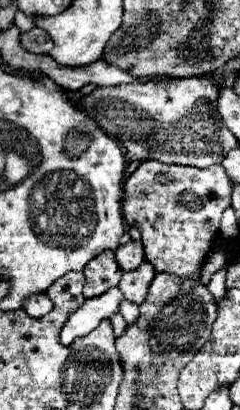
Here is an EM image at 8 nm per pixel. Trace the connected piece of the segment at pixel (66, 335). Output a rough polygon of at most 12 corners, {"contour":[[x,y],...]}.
{"contour":[[120,288],[86,300],[68,316],[62,344],[92,332],[118,312]]}

